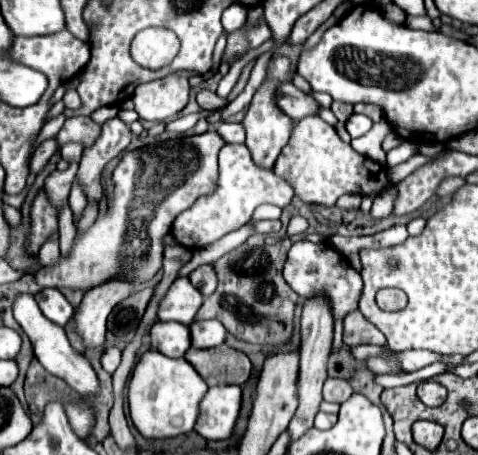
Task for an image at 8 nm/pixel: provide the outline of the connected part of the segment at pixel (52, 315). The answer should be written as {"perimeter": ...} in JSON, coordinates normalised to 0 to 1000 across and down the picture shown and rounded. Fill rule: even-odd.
{"perimeter":[[[88,633],[79,646],[71,646],[71,655],[75,655],[75,664],[96,699],[105,699],[121,716],[138,716],[155,677],[130,651],[130,642],[121,642],[117,633]]]}

